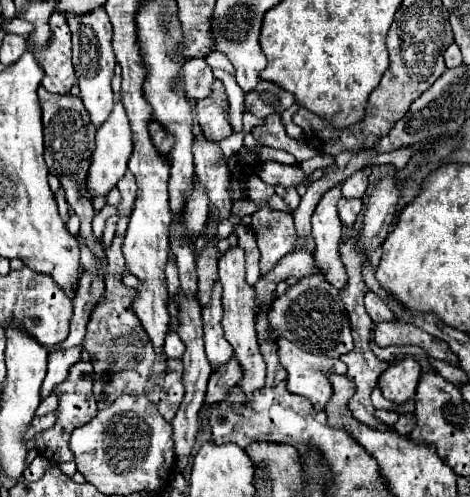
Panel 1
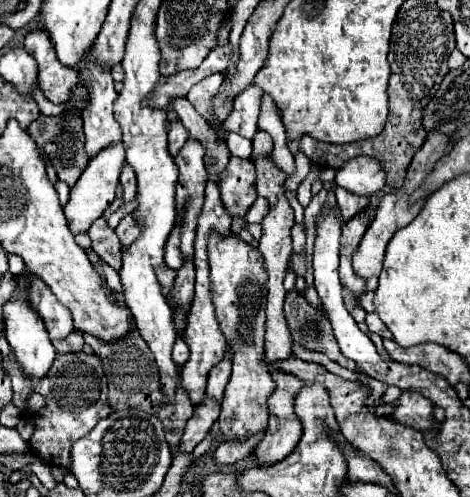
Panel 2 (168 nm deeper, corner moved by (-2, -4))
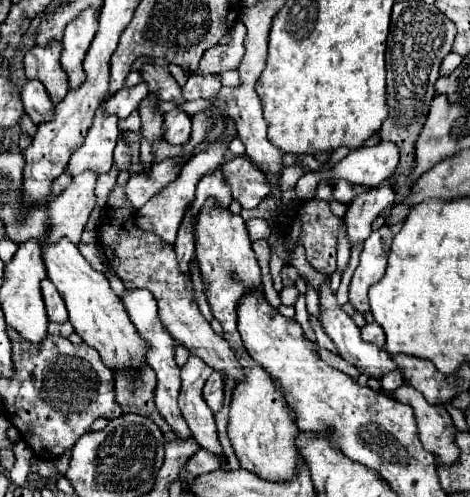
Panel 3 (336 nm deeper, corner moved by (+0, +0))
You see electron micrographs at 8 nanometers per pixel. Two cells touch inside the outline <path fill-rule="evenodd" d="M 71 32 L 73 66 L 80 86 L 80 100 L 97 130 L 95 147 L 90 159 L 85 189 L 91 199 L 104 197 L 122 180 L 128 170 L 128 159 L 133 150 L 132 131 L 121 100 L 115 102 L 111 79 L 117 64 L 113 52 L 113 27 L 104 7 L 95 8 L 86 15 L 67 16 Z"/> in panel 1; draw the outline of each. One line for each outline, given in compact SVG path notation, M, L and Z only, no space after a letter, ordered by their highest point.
M104 7L95 8L86 15L69 15L67 22L71 32L73 66L77 84L80 86L79 97L90 115L92 125L97 130L110 118L115 104L114 93L110 86L117 64L113 52L113 27Z
M121 100L115 102L114 110L110 118L97 129L95 136L95 147L90 159L88 176L85 182L85 189L91 199L94 197L104 197L122 180L125 171L128 170L128 159L133 150L132 131L130 129L129 119Z

